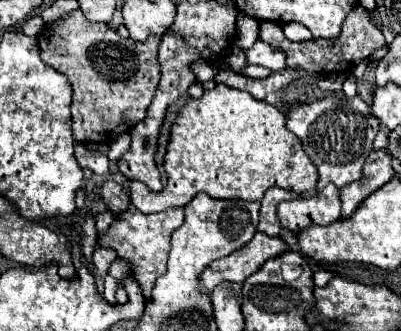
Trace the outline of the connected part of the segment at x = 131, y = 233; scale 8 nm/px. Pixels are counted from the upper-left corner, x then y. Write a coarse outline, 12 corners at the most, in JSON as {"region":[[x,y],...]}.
{"region":[[130,206],[100,244],[130,260],[148,296],[167,270],[182,208],[142,214]]}

